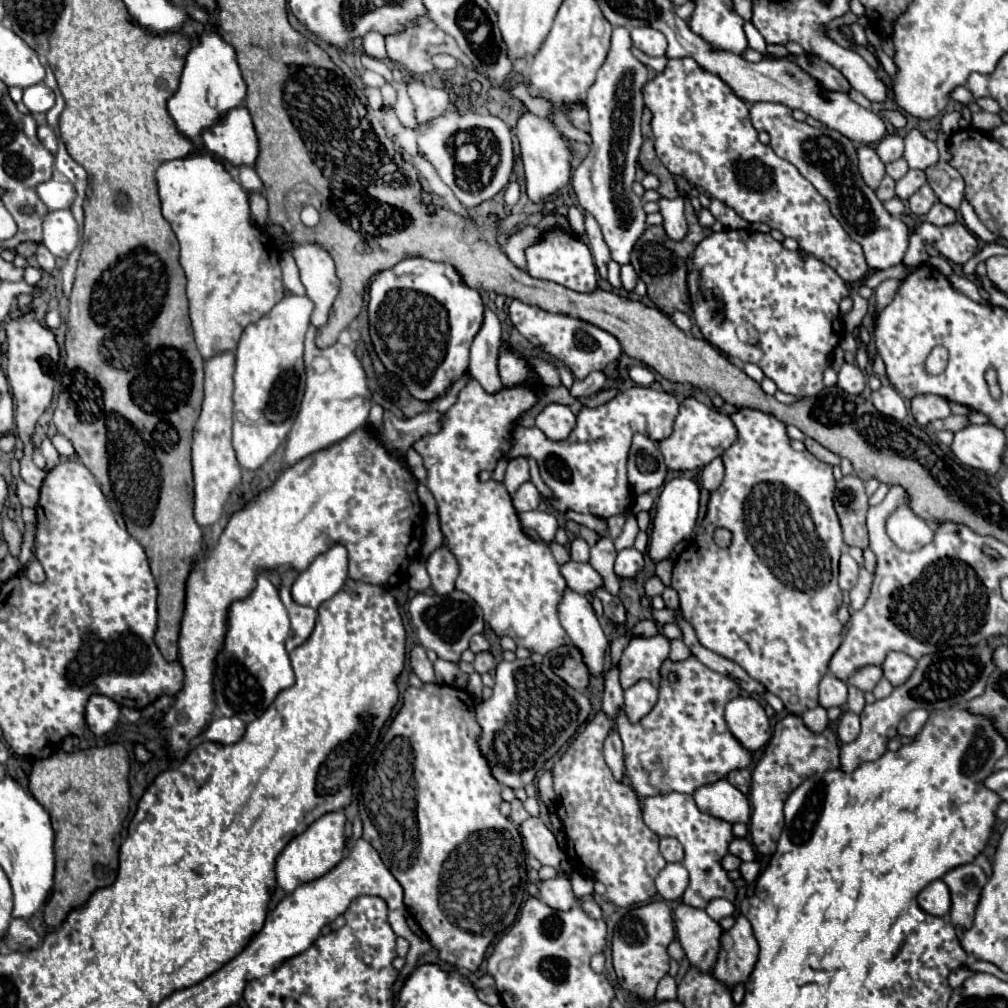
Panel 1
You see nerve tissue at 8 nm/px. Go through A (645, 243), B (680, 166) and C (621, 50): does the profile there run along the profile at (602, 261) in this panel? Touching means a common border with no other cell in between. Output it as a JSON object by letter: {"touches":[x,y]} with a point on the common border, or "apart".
{"A":"apart","B":"apart","C":{"touches":[601,233]}}

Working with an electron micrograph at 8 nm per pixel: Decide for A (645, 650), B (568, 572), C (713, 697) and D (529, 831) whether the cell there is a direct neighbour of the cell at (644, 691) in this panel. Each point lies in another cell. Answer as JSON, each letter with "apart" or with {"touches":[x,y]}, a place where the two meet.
{"A":{"touches":[643,678]},"B":"apart","C":{"touches":[646,713]},"D":"apart"}

